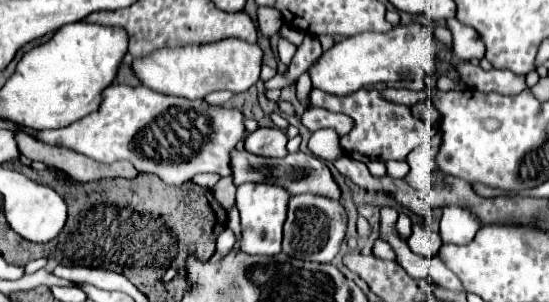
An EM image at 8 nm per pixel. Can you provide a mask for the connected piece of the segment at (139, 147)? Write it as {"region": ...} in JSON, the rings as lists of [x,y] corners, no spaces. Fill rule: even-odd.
{"region":[[[111,85],[109,89],[105,89],[105,101],[101,103],[101,109],[97,113],[91,113],[89,117],[63,129],[39,131],[35,137],[41,141],[49,141],[51,145],[65,145],[101,163],[129,159],[139,171],[155,173],[169,185],[181,185],[187,183],[195,173],[217,173],[219,177],[231,175],[229,153],[231,149],[235,149],[237,141],[245,137],[245,127],[243,115],[237,109],[211,107],[205,105],[203,99],[189,101],[181,97],[161,95],[143,85]],[[193,145],[201,145],[199,151],[193,151]]]}

